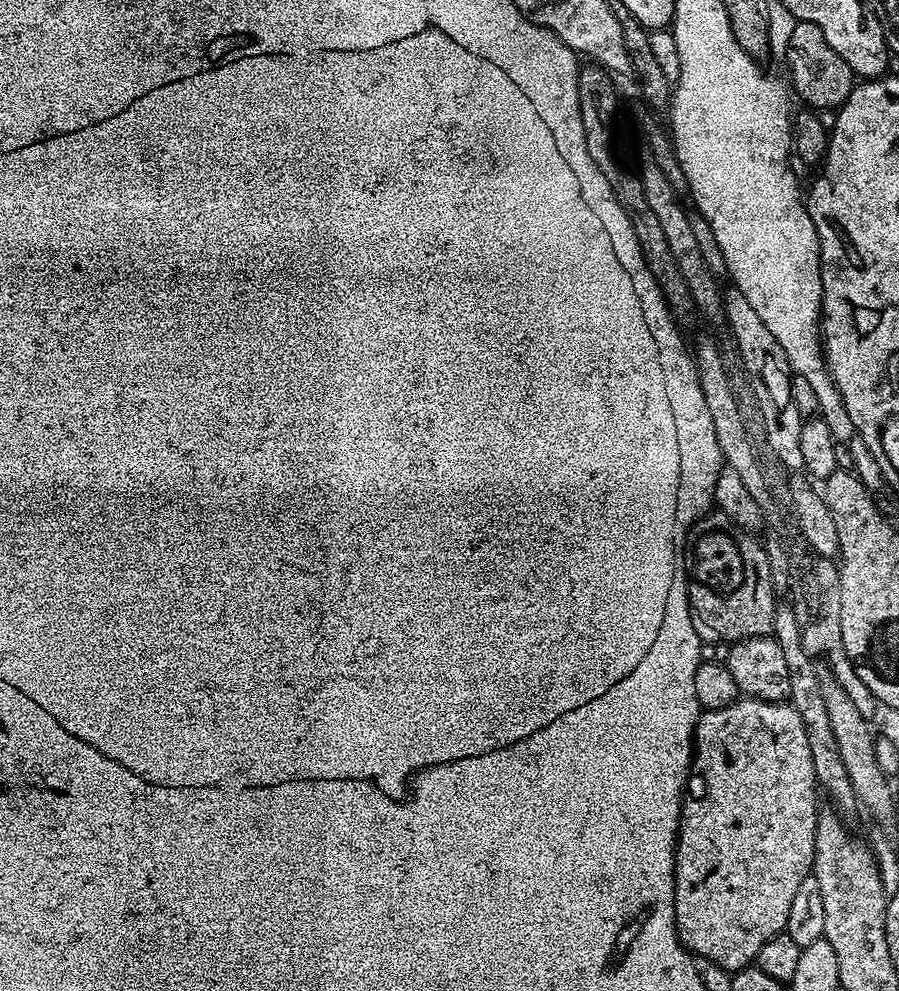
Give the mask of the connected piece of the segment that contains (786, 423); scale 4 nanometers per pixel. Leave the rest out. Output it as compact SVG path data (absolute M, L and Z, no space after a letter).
M735 287L723 293L726 322L737 344L739 367L744 367L748 375L748 384L752 387L751 399L764 419L764 431L766 433L766 445L776 455L780 464L789 468L789 473L796 474L803 469L801 445L802 428L805 417L800 415L798 406L794 406L794 394L792 393L792 367L786 358L786 350L778 346L778 338L770 334L769 327L762 322L761 317L746 302L746 294L742 294Z

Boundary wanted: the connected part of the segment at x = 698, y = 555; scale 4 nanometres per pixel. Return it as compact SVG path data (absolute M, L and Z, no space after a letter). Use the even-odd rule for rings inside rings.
M712 510L691 525L686 536L686 599L692 606L695 619L712 632L717 632L727 642L754 639L757 636L772 636L774 614L778 597L772 588L770 563L763 543L752 537L753 533L740 528L726 513Z

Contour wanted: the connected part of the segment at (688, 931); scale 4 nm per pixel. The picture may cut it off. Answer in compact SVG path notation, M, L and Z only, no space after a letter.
M738 698L725 708L701 711L696 721L692 766L688 770L688 782L680 806L680 831L676 838L676 932L680 935L680 943L693 957L722 966L735 974L755 961L758 950L762 950L770 938L781 935L787 929L794 893L798 891L802 878L812 872L818 815L816 796L818 785L814 774L814 758L810 758L810 741L806 739L806 726L802 726L802 718L798 718L791 703Z

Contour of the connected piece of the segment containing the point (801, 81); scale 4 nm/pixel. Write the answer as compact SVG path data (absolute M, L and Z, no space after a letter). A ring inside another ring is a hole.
M805 20L796 22L794 34L790 34L790 42L786 46L787 52L788 68L792 71L791 87L795 95L797 92L808 103L805 105L816 110L820 108L839 109L840 105L846 102L846 98L850 98L854 87L854 73L842 58L842 54L838 54L838 50L834 50L834 46L826 42L826 34L822 34L822 30L814 26L814 22Z

